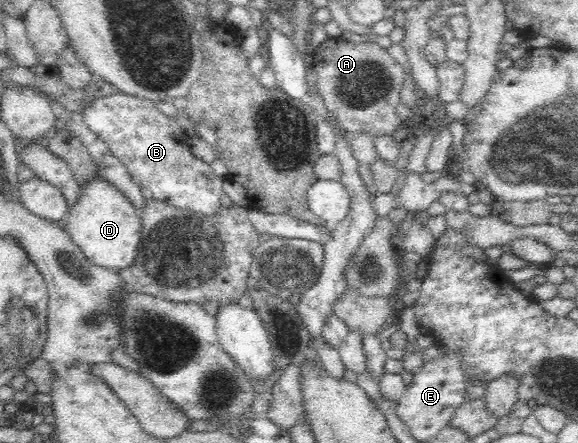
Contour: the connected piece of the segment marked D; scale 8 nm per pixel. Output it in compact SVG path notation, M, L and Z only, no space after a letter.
M102 177L94 178L80 188L77 201L66 214L65 229L88 261L116 272L133 265L141 243L141 217L134 205L124 193Z

